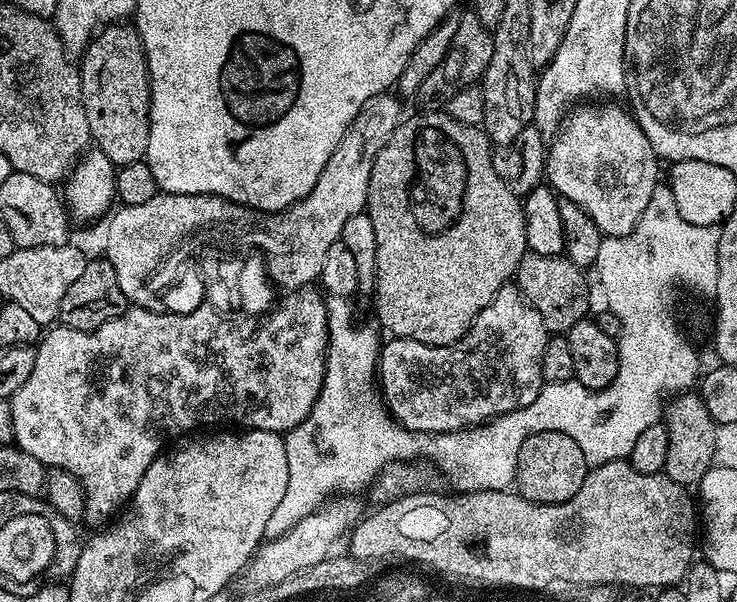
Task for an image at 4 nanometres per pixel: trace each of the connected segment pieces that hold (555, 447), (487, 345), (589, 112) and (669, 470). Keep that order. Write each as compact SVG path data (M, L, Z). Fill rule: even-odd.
M539 432L526 442L522 442L522 450L518 450L518 462L514 466L516 484L520 495L535 504L561 504L578 490L582 490L582 482L587 478L590 465L582 454L582 446L561 432Z
M509 282L504 284L502 290L498 290L498 294L494 294L491 302L476 315L476 321L472 323L468 333L458 342L453 344L423 344L413 340L389 339L389 344L387 341L380 350L378 388L382 393L384 403L388 406L389 412L392 413L392 417L403 428L409 428L412 432L461 432L464 428L477 428L479 424L487 424L496 416L510 414L522 406L530 406L530 402L534 402L534 398L538 398L540 389L545 385L542 378L542 350L546 346L549 335L548 329L545 328L542 322L542 314L538 314L538 310L534 310L534 306L528 304L528 299L520 293L515 283Z
M588 106L569 113L561 129L553 137L545 157L545 179L558 196L582 206L590 214L590 218L594 219L601 235L625 236L637 224L660 183L660 159L631 113L618 106L598 109L584 107Z
M689 390L679 393L665 407L662 423L670 438L670 450L666 450L666 466L663 475L685 486L699 485L700 479L717 463L718 425L714 422L714 418L710 418L710 412L706 410L702 398L695 391Z

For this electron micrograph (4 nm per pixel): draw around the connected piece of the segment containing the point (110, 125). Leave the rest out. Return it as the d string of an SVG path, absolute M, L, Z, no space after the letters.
M117 22L101 28L84 47L78 60L78 67L82 86L82 106L86 110L86 122L90 122L90 134L95 151L106 154L106 158L113 166L145 159L150 146L150 82L144 47L135 27Z

